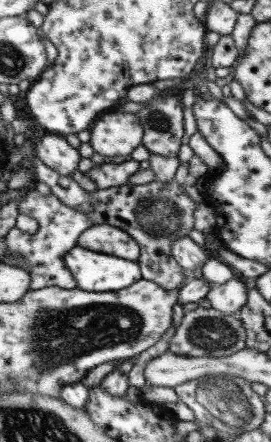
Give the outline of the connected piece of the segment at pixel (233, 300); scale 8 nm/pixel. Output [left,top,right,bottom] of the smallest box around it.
[205,277,248,318]

